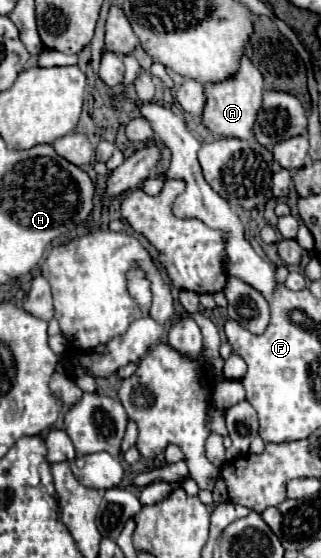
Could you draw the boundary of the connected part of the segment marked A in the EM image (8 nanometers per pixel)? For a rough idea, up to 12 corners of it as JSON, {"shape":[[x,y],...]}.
{"shape":[[242,56],[232,78],[204,84],[204,126],[248,140],[262,74]]}

